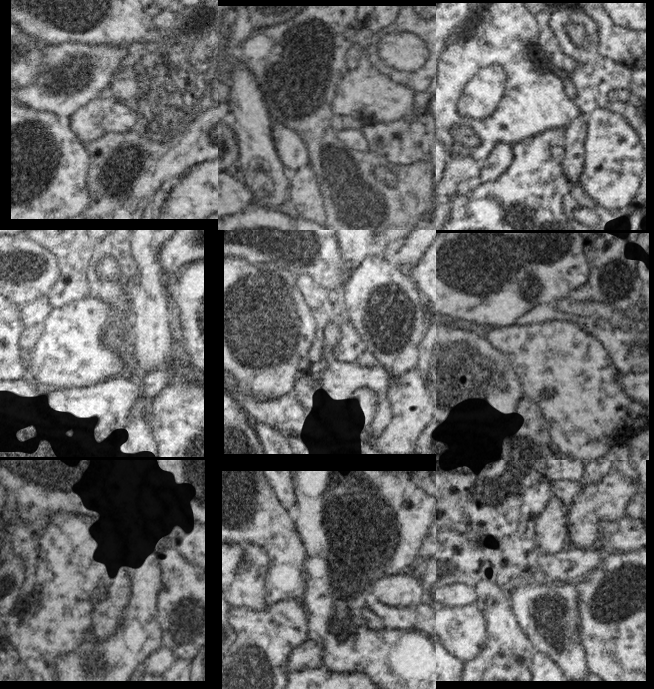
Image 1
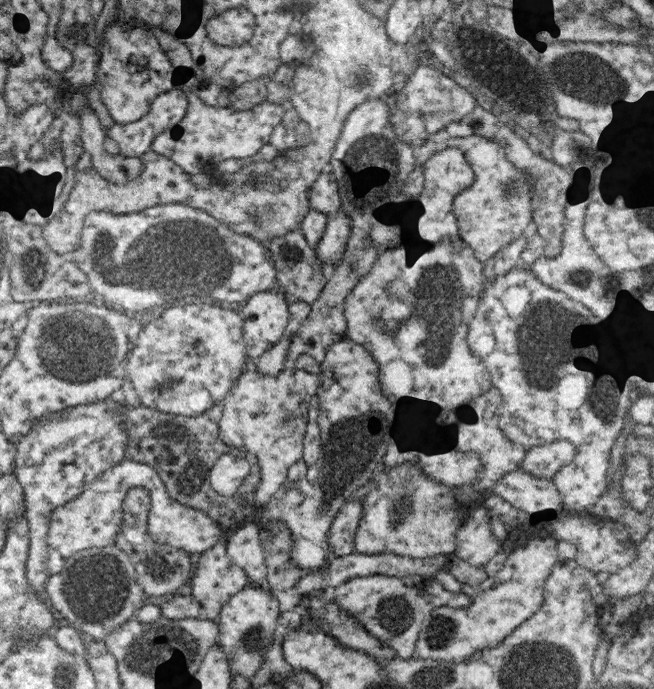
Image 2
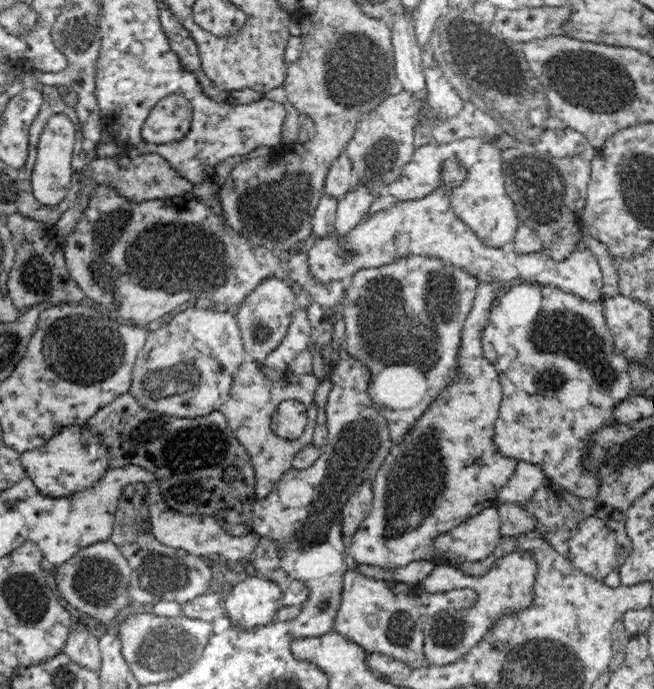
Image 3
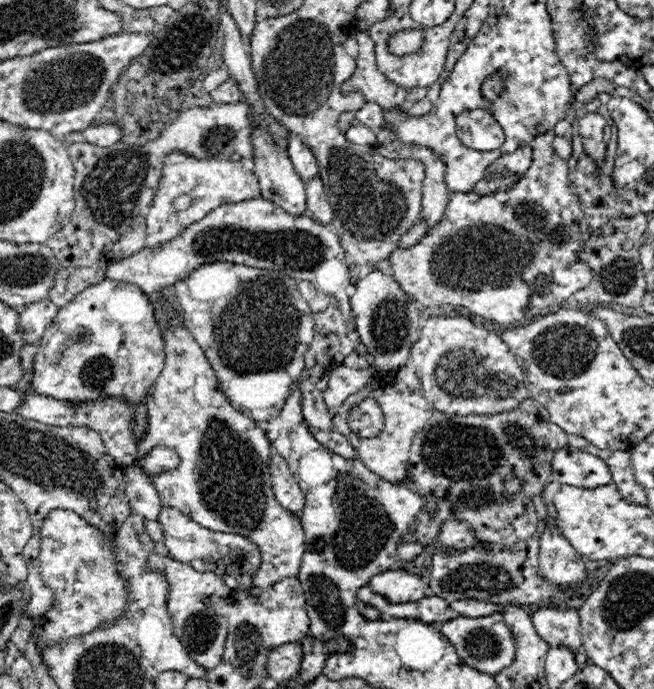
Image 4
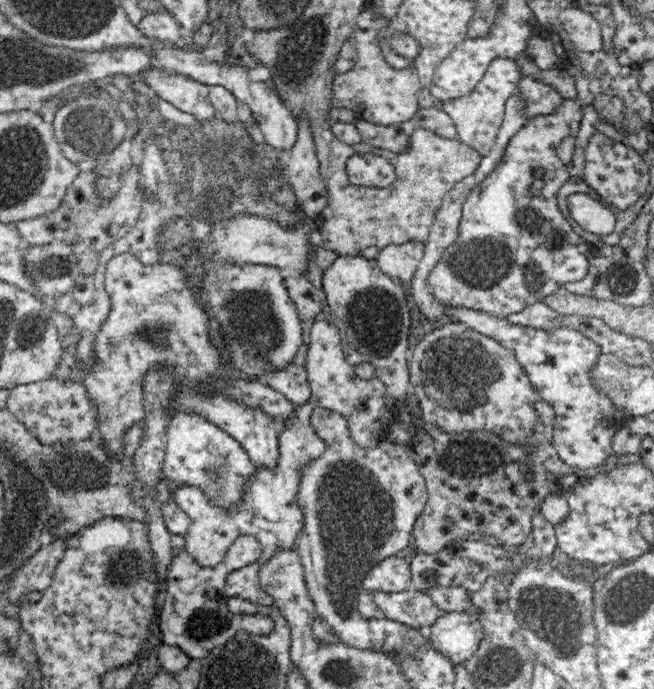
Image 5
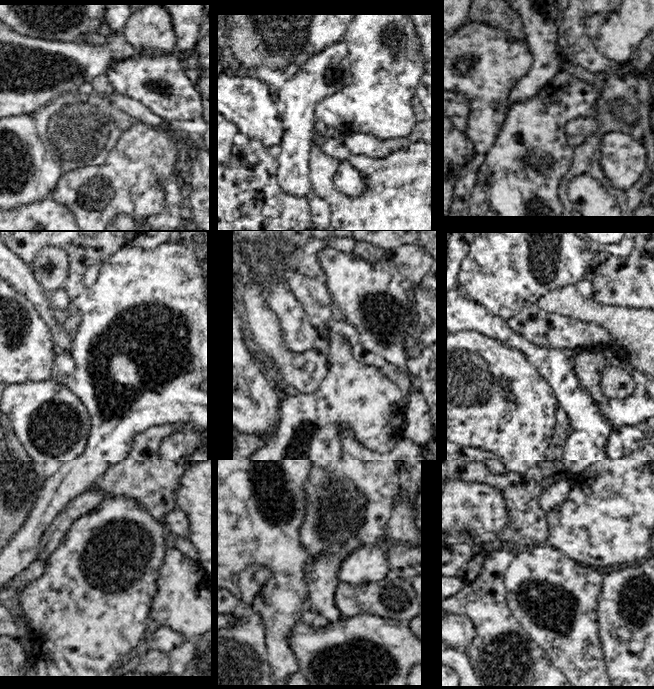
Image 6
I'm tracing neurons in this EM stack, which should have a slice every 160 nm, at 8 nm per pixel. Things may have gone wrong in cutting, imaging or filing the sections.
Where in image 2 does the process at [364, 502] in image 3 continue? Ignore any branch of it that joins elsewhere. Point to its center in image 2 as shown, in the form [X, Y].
[340, 534]

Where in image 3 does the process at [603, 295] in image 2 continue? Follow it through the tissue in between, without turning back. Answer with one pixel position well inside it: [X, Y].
[426, 226]

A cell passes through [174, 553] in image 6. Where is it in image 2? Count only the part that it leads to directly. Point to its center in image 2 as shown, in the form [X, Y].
[450, 635]

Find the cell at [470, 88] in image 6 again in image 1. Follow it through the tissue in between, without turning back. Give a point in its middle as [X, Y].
[485, 90]

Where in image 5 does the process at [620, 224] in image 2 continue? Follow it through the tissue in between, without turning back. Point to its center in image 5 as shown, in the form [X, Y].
[11, 163]

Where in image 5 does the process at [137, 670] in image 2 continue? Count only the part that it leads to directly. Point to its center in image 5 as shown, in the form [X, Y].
[457, 636]

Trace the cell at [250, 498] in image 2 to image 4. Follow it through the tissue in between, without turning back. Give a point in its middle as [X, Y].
[458, 464]

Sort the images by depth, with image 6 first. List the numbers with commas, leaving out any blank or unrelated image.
6, 5, 1, 4, 3, 2

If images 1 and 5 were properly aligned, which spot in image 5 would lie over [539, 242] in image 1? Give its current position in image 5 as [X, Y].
[545, 239]

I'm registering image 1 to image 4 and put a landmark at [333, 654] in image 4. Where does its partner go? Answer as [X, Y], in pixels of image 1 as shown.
[336, 665]

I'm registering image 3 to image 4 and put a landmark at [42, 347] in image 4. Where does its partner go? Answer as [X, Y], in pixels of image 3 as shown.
[611, 347]

